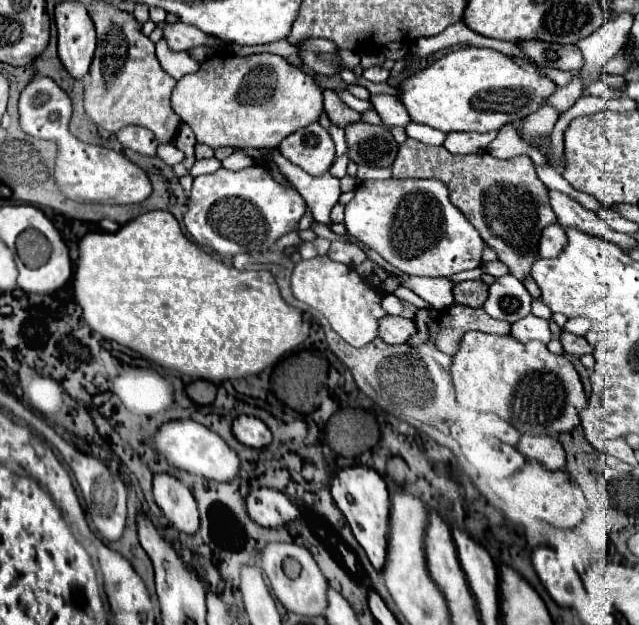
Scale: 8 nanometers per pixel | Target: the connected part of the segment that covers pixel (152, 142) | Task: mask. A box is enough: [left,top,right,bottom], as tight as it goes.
[116,126,156,156]

